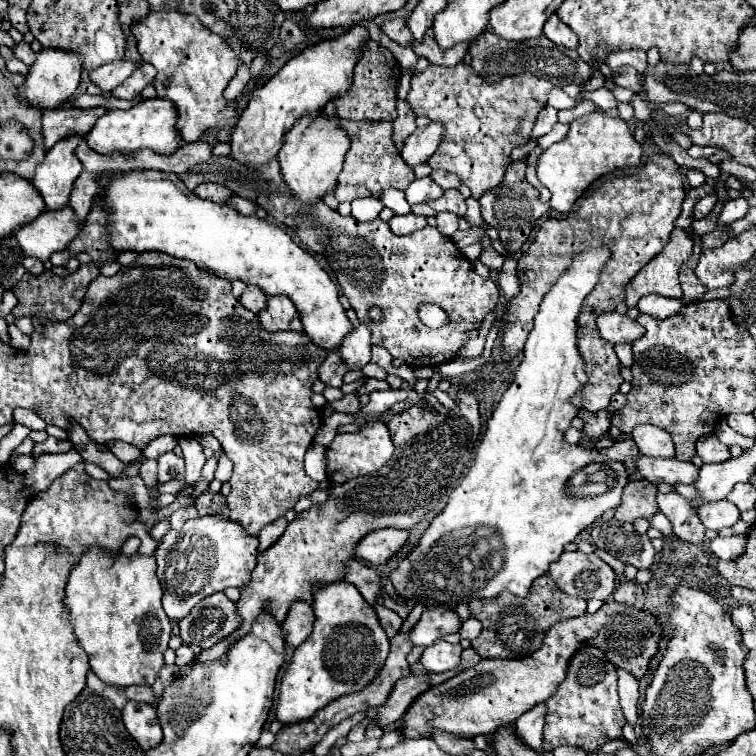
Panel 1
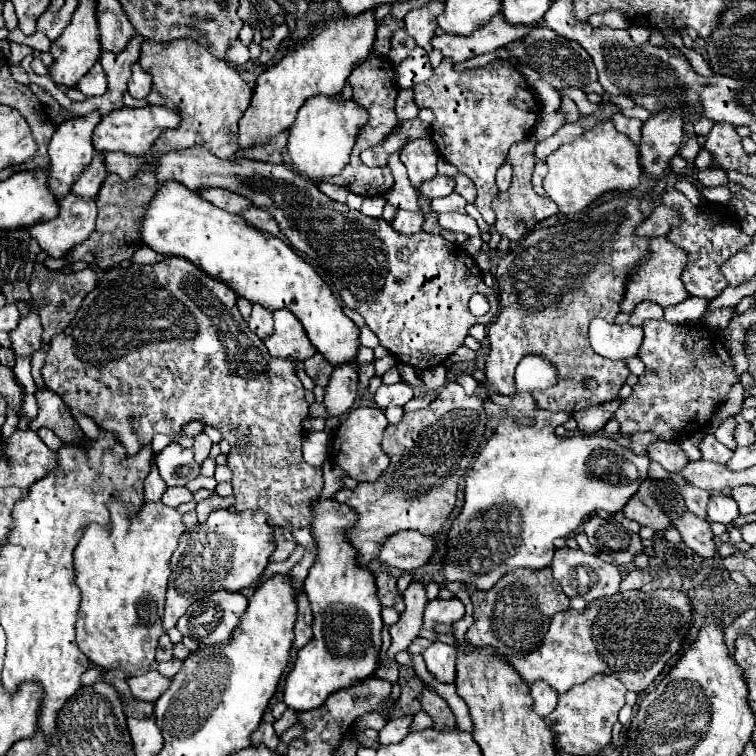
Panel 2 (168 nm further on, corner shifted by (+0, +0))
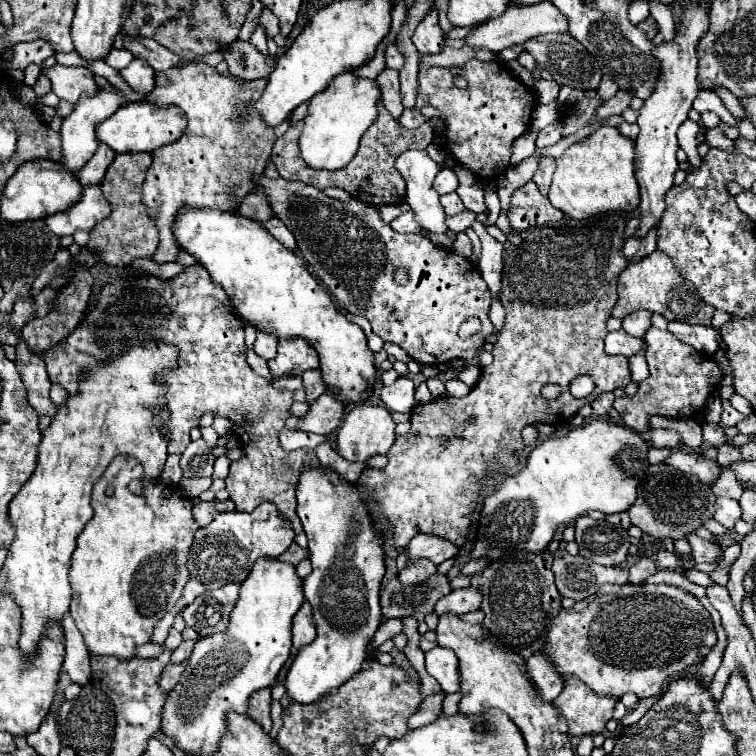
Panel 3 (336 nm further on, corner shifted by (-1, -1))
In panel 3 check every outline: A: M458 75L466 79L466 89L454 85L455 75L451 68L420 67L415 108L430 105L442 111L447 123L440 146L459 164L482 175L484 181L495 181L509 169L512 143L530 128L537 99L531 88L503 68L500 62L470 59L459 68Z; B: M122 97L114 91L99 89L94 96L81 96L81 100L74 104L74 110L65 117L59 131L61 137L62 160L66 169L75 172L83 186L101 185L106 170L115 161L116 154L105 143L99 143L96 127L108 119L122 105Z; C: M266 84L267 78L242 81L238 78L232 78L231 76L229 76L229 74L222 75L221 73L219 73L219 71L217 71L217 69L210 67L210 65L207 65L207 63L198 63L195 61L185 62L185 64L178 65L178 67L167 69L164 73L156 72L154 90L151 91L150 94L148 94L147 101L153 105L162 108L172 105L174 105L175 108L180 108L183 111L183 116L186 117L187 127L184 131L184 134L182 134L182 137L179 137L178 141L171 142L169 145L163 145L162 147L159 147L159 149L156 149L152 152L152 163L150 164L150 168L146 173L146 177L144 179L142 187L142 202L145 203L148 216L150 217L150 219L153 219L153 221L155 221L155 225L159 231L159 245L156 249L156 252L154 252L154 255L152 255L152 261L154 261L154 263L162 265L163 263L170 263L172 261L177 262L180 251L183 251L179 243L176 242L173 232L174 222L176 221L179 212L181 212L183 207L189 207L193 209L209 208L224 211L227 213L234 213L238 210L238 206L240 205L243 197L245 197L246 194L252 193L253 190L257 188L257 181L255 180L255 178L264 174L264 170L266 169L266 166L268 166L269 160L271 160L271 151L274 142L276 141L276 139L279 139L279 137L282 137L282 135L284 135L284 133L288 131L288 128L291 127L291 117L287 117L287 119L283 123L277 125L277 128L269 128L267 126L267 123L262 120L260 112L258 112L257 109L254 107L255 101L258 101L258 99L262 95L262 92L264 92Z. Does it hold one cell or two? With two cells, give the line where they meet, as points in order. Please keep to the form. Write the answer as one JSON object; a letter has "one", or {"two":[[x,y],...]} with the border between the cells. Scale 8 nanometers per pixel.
{"A":"one","B":{"two":[[99,143],[92,156],[76,173]]},"C":"one"}

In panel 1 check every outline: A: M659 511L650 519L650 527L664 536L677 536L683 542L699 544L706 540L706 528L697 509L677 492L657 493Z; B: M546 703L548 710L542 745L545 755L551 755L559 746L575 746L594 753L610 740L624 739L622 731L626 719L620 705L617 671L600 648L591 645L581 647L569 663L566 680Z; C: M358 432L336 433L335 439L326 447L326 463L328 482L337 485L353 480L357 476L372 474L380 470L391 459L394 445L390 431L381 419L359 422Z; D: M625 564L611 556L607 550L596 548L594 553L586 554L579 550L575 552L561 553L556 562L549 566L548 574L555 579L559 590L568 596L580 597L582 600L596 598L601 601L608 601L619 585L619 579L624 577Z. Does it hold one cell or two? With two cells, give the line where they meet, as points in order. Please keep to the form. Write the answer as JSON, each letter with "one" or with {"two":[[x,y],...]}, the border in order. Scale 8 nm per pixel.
{"A":{"two":[[660,510],[670,522],[673,534]]},"B":"one","C":"one","D":{"two":[[594,552],[610,566],[619,578]]}}

